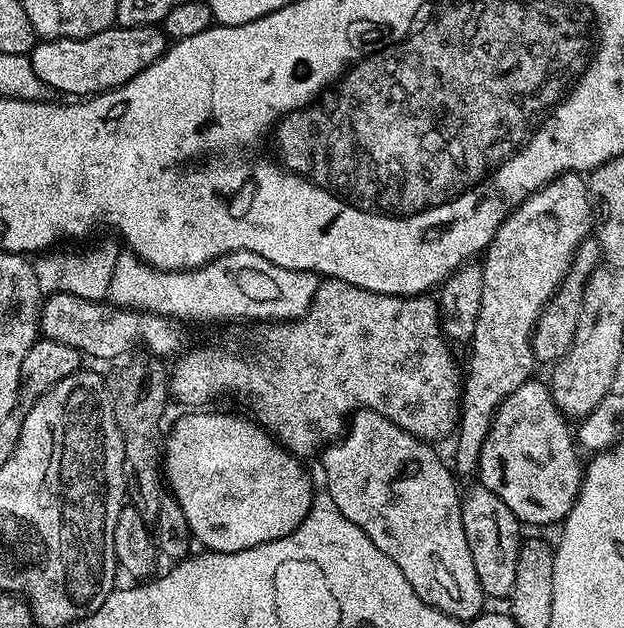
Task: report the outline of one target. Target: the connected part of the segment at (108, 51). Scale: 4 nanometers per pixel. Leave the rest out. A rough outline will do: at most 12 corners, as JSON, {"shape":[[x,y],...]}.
{"shape":[[140,25],[41,39],[46,90],[84,99],[127,83],[167,38]]}

